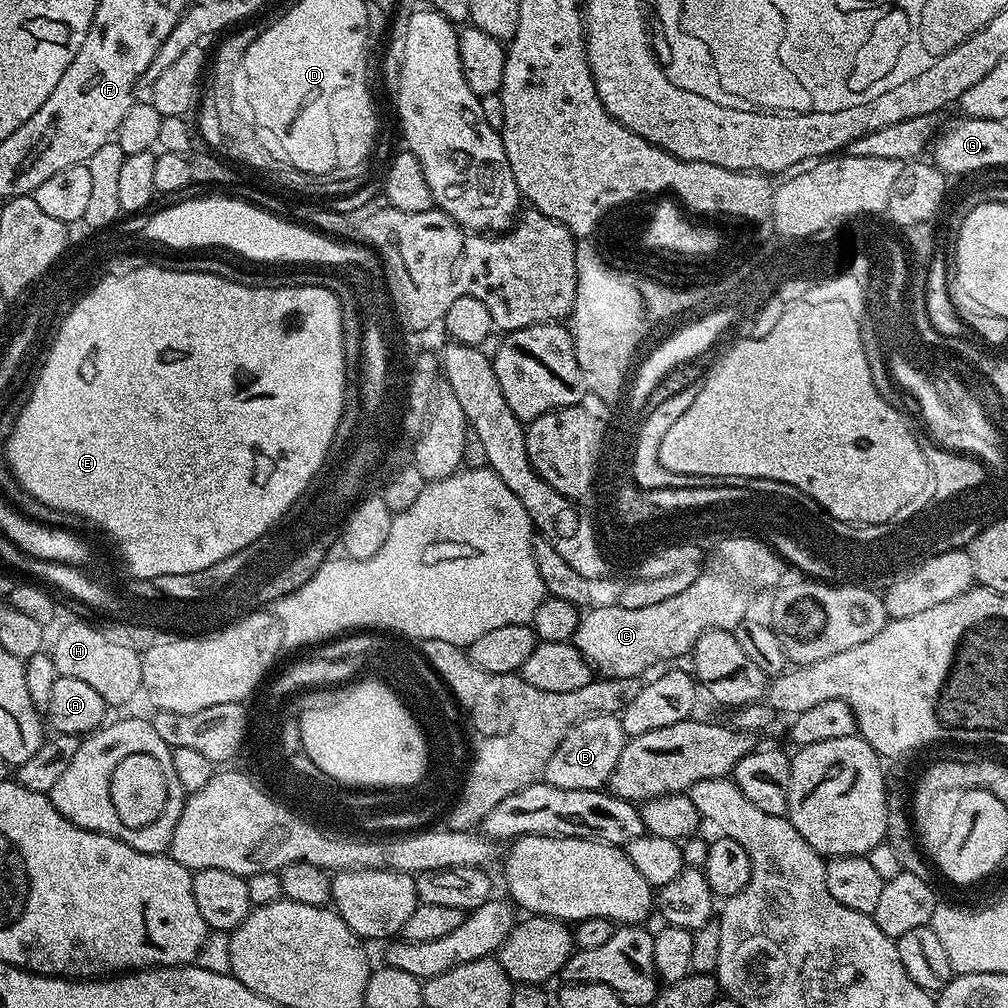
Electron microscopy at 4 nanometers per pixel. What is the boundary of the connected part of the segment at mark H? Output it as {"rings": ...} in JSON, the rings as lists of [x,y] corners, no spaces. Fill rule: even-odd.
{"rings":[[[68,624],[50,640],[50,655],[57,676],[78,678],[86,682],[109,706],[128,704],[142,692],[141,653],[111,643],[99,627],[92,624]]]}

